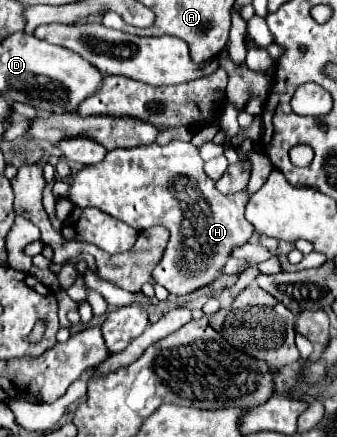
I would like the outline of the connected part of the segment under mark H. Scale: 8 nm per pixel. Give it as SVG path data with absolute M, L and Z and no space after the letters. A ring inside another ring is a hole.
M170 141L168 145L140 145L136 149L112 149L102 163L88 165L70 177L68 199L78 207L98 207L104 213L128 223L137 231L163 226L170 231L170 241L164 249L164 257L152 271L152 279L166 287L172 295L188 295L216 281L222 275L232 249L248 243L254 227L244 217L248 195L244 191L236 195L222 195L214 181L204 173L204 161L192 143Z

